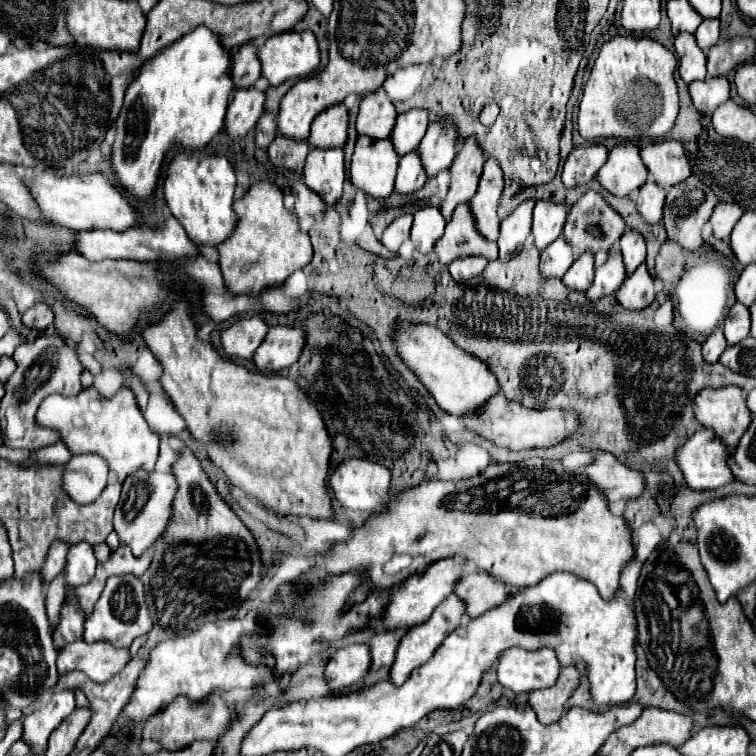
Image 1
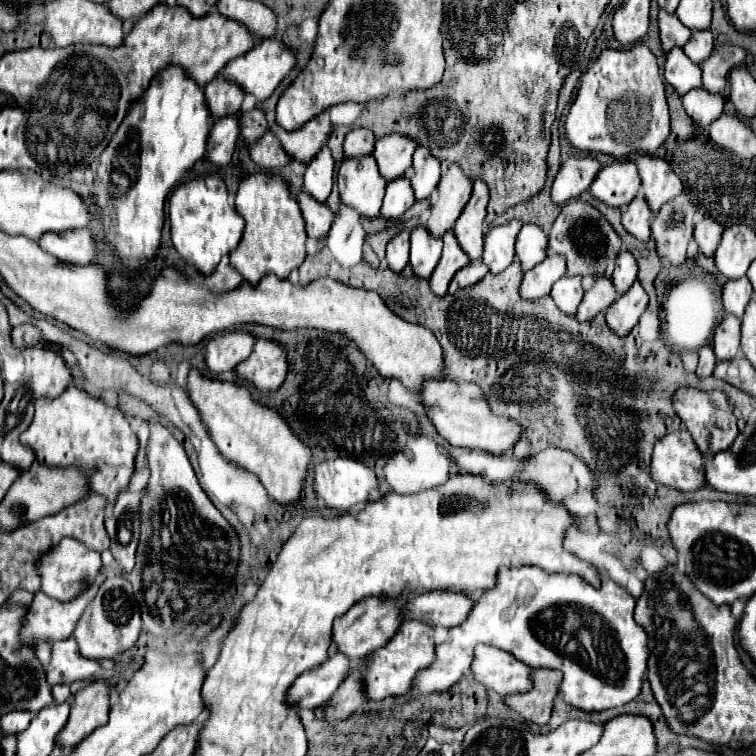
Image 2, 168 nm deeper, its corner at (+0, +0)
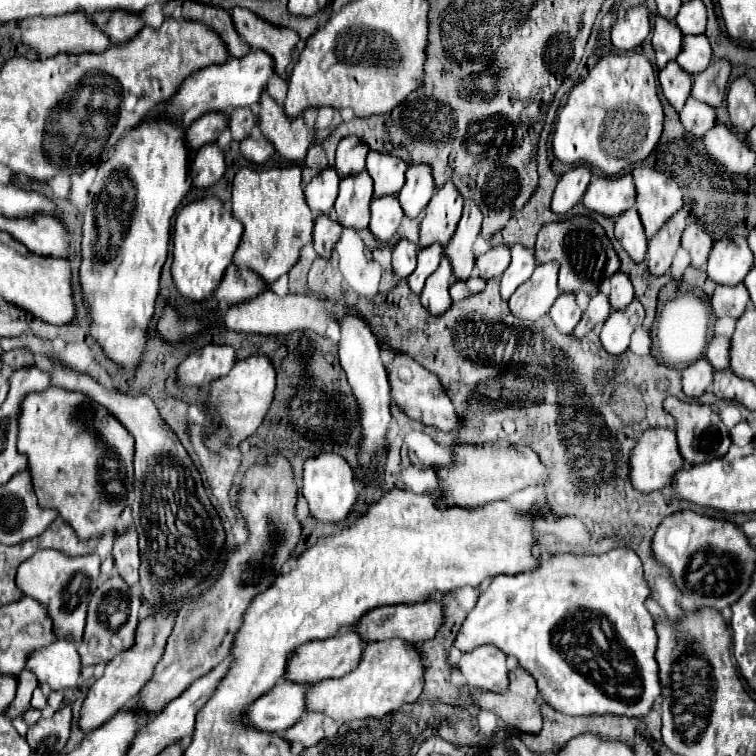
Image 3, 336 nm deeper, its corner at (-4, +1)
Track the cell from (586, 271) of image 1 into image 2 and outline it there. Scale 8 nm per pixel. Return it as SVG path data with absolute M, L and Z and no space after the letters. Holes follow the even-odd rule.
M563 276L559 282L555 282L555 286L551 290L551 298L565 316L573 316L583 298L581 278L579 276Z

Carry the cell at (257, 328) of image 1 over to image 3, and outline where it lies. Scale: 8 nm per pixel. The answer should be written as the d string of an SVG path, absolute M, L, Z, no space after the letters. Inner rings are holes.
M205 345L191 353L179 367L177 367L177 383L179 385L209 385L211 381L227 375L237 357L231 345Z

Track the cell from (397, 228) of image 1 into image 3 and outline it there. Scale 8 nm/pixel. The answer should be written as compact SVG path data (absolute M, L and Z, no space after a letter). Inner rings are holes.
M401 239L393 247L393 271L399 277L409 277L415 271L417 263L417 245L409 243L407 239Z

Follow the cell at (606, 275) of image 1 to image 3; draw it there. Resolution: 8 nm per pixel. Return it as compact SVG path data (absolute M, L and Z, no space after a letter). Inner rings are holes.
M603 293L593 295L591 301L589 301L587 311L583 313L581 321L577 323L573 335L575 335L575 337L587 335L587 333L589 333L591 329L595 329L597 325L603 325L605 319L609 317L609 313L611 313L611 303L607 303L607 295L603 295Z

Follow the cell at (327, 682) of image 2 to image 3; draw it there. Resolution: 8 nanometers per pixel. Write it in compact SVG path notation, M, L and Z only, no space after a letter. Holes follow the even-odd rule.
M279 681L269 693L259 697L247 709L247 723L267 733L287 731L305 713L305 695L309 687L313 685Z

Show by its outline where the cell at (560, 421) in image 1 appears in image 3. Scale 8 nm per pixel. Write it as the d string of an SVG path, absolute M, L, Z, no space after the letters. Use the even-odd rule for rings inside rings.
M397 353L391 363L387 363L387 375L391 381L391 395L393 401L415 421L421 421L423 425L437 427L441 431L459 431L463 429L465 421L455 415L455 407L447 393L443 391L443 385L439 383L439 377L415 363L407 353Z

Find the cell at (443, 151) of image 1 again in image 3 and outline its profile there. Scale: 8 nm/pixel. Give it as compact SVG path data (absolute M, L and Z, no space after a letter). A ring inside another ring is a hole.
M417 163L409 165L407 169L407 181L403 189L399 191L399 201L409 219L415 219L421 215L421 211L427 207L435 193L435 179L431 173L431 165Z

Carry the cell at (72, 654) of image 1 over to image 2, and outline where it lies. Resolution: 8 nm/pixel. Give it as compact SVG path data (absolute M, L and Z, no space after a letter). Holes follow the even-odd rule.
M73 638L53 642L51 646L51 662L45 668L47 682L55 684L71 684L77 680L89 680L97 670L101 670L97 660L87 660L79 656L79 648Z

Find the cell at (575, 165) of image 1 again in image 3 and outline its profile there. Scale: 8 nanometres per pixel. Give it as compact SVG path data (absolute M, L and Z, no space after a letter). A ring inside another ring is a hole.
M577 165L577 167L569 169L567 173L563 173L555 187L551 209L555 213L567 213L573 205L577 205L581 201L581 197L585 195L585 191L589 187L589 181L591 181L589 165Z

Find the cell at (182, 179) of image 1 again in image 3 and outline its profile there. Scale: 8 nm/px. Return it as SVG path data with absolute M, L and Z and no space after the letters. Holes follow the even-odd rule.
M205 197L181 207L173 229L171 265L171 275L179 293L191 301L203 301L205 297L209 297L223 279L223 273L233 259L241 235L243 225L239 223L239 219L235 219L235 215L229 209L225 209L223 201L217 197Z

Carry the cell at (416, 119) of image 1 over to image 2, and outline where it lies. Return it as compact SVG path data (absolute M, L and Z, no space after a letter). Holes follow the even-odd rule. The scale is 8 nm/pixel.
M387 136L375 142L373 158L385 182L403 178L407 174L415 148L417 144L413 140L407 140L405 136Z

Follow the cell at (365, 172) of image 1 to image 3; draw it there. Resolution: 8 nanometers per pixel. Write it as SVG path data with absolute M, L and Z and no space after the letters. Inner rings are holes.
M367 171L343 177L339 183L339 197L335 203L337 221L343 227L367 229L367 223L371 219L369 209L371 201L373 201L373 183Z

